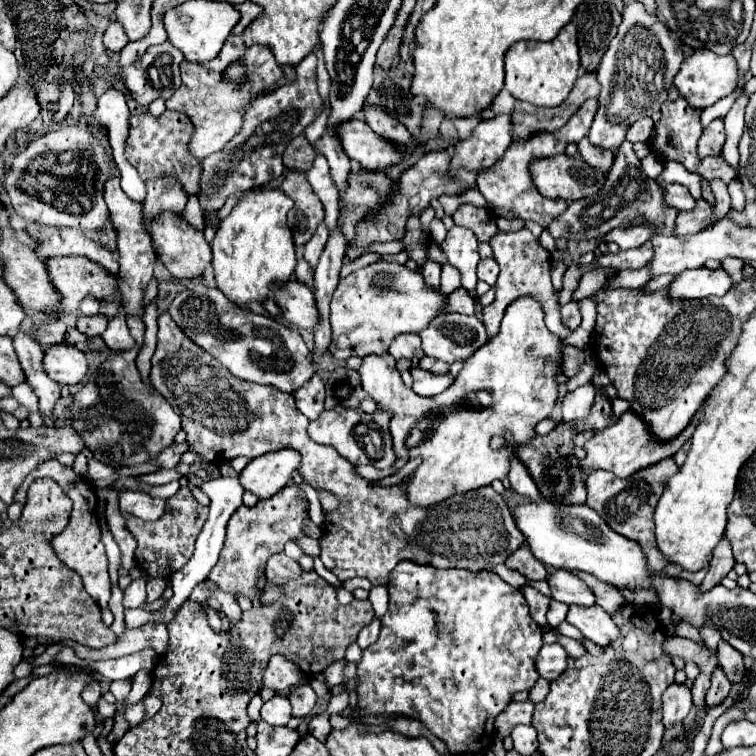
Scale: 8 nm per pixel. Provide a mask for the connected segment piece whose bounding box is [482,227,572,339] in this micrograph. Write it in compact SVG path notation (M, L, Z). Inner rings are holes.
M524 227L518 231L500 231L490 239L492 253L500 265L500 275L496 281L496 299L482 311L482 321L488 327L488 337L494 337L498 333L504 309L518 299L520 295L536 295L540 297L540 303L544 303L544 315L546 315L546 327L554 333L560 335L562 339L572 335L572 329L566 327L560 315L560 291L556 291L550 283L550 253L538 243L538 239Z

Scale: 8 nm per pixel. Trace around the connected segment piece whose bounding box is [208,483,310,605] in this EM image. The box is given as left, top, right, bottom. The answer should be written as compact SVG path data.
M290 483L288 487L284 487L270 499L260 499L254 507L242 505L236 509L236 513L228 521L226 541L220 551L220 559L218 559L216 567L212 569L212 575L208 575L210 581L218 589L232 593L232 595L246 595L250 599L258 597L262 605L270 605L284 595L284 587L278 587L278 585L266 581L264 587L260 589L258 583L260 583L260 571L264 569L268 557L282 553L284 543L288 539L306 537L302 521L308 519L310 503L308 503L308 499L300 497L300 491L302 489L296 483Z

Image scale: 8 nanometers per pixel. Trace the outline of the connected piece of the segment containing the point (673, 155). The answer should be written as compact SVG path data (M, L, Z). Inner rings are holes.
M678 97L676 101L666 101L662 107L662 119L656 123L652 137L648 139L648 147L652 149L652 153L656 153L658 157L662 157L664 161L678 161L682 163L688 171L696 171L700 175L704 175L706 179L718 177L726 183L730 183L730 179L736 177L736 171L726 165L724 161L716 159L716 157L704 157L700 159L696 153L696 141L700 137L700 109L692 107L684 97Z

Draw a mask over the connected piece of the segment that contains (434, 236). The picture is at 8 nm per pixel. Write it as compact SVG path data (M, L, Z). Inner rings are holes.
M434 219L430 223L430 239L436 241L436 243L440 243L440 241L444 241L444 237L446 237L446 227L442 225L442 221Z

